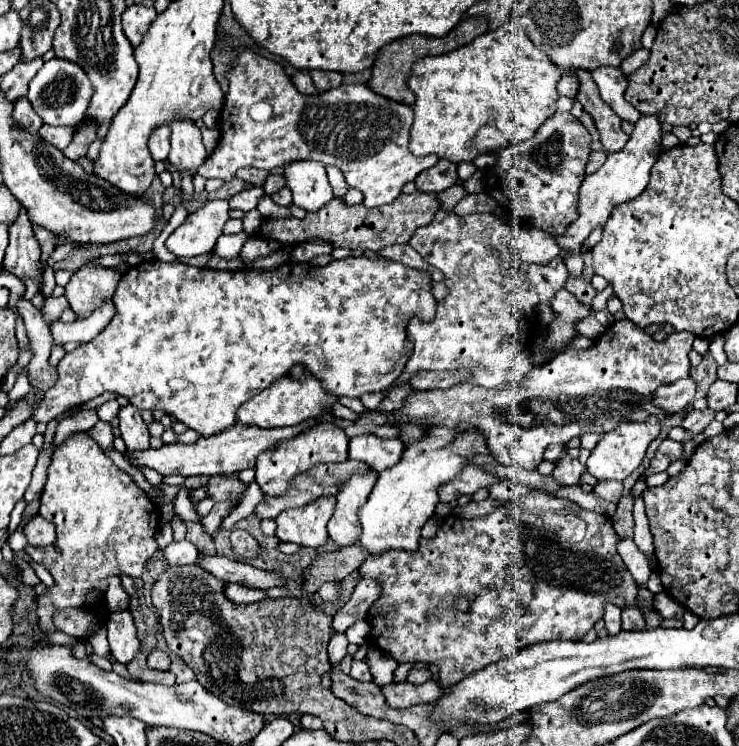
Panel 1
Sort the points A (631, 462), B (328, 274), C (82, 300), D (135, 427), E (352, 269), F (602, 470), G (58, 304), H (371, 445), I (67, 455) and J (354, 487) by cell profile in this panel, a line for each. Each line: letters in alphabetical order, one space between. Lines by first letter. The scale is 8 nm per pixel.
A F
B E
C
D
G
H
I
J

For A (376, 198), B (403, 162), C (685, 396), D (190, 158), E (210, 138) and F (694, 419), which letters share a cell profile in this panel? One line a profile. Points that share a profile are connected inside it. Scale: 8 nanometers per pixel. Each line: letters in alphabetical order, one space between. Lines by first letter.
A B
C
D
E
F

